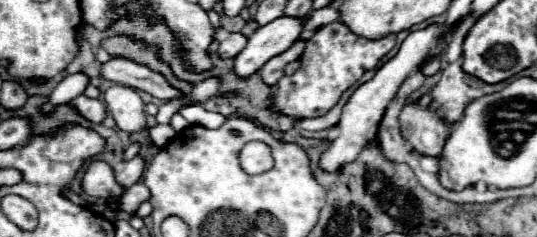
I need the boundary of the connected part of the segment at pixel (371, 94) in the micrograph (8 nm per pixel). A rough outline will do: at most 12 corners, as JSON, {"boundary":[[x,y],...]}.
{"boundary":[[432,23],[408,33],[398,53],[356,87],[340,135],[322,155],[338,171],[374,139],[400,83],[452,31]]}

